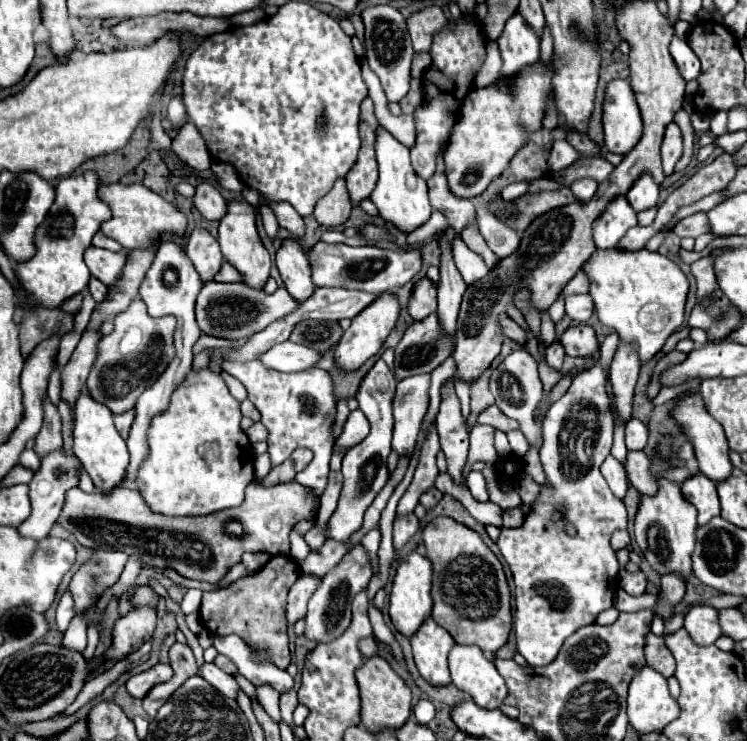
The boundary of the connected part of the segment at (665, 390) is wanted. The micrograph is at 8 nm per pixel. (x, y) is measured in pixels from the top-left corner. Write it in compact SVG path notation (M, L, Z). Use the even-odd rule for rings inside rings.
M690 379L687 383L679 386L663 387L657 397L651 400L651 403L654 406L662 405L667 401L680 396L686 391L699 387L700 383L702 383L702 379Z

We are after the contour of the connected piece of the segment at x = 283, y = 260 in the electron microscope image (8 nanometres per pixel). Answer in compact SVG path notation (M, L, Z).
M284 241L280 251L276 253L276 265L278 265L278 271L284 281L286 291L298 303L306 301L316 291L316 287L312 283L310 263L308 263L306 255L302 253L300 243Z

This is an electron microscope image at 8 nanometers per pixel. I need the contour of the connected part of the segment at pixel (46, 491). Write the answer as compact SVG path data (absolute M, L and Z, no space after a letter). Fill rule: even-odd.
M58 449L50 455L46 455L46 459L42 459L38 471L34 473L32 481L28 483L30 501L32 501L32 515L18 527L18 531L24 537L42 539L50 533L50 529L58 521L58 515L62 513L62 501L66 501L66 491L76 487L80 481L80 469L82 469L80 461L74 455L68 455L64 449Z

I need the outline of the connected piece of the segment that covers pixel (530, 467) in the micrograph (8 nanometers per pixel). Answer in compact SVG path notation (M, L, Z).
M528 449L528 453L524 455L524 471L538 483L538 485L546 485L548 479L542 471L542 465L540 465L540 457L538 457L538 451L536 449Z

